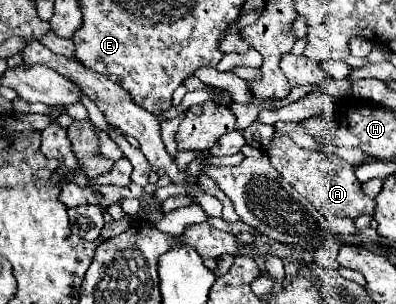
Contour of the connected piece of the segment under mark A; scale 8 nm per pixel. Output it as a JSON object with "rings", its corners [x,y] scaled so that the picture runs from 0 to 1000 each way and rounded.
{"rings":[[[702,434],[692,441],[692,484],[677,490],[677,516],[702,569],[712,569],[712,582],[732,595],[732,609],[753,622],[818,714],[904,720],[909,707],[944,707],[949,661],[919,641],[894,576],[894,549],[879,530],[843,510],[818,510],[813,497],[763,490],[717,444],[702,444]]]}

